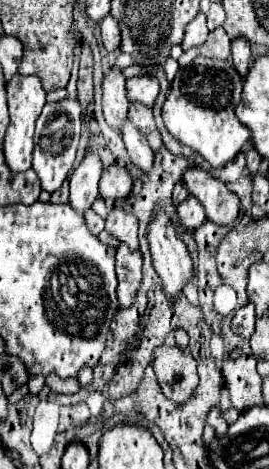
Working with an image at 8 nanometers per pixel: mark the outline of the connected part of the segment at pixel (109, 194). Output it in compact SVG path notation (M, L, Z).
M116 163L106 167L100 177L100 195L106 199L108 207L120 205L124 197L132 191L132 177L126 167L118 167Z

